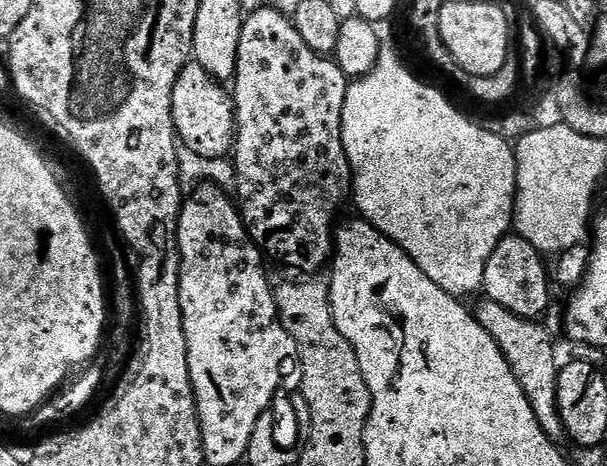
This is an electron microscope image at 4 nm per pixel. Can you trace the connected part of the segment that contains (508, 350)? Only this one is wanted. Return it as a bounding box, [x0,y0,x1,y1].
[474,298,565,442]

